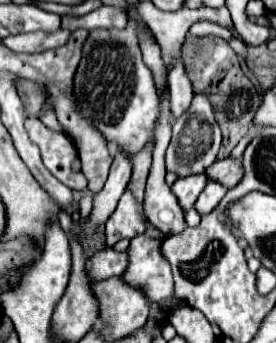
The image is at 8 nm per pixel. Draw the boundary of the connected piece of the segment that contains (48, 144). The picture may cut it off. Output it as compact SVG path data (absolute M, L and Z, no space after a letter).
M26 120L26 130L30 138L38 144L42 152L42 162L44 166L70 190L86 190L86 178L82 172L72 170L72 162L76 156L74 146L64 134L58 134L50 128L46 128L38 120Z

